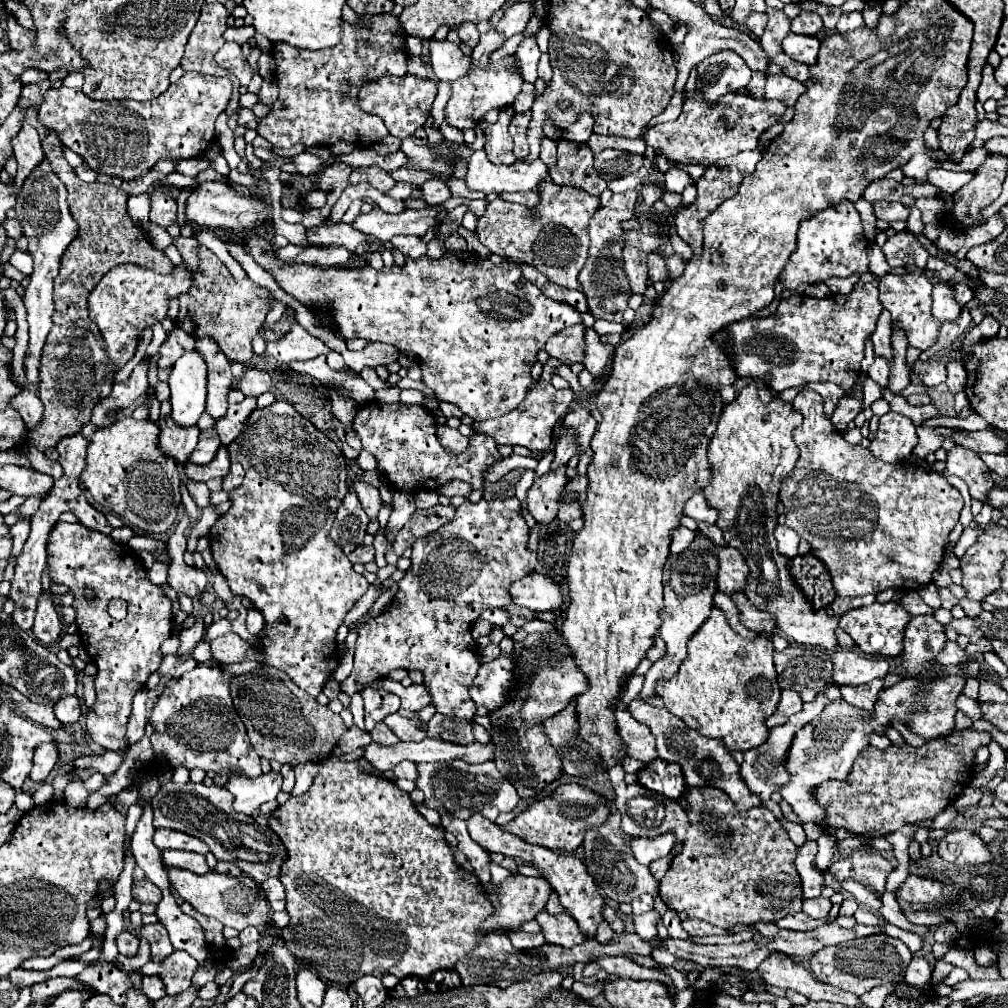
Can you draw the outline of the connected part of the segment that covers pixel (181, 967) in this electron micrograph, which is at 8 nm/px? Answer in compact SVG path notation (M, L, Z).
M174 952L172 956L168 956L158 966L150 962L146 966L142 966L138 972L142 972L142 976L160 974L162 982L166 986L166 994L168 996L178 996L180 992L190 988L190 978L192 978L196 968L198 968L198 962L194 958L190 958L190 954Z

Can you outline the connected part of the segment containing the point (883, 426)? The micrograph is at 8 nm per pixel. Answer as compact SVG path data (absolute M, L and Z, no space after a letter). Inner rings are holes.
M890 410L880 418L878 432L870 442L870 452L884 462L906 462L916 442L918 436L912 420Z

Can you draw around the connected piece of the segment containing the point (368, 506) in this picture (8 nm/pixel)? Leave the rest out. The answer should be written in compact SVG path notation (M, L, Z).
M352 460L352 462L348 464L346 472L348 472L348 490L356 492L356 496L358 496L358 500L360 500L364 512L366 512L370 518L376 518L376 516L378 516L378 508L380 508L380 504L382 504L378 490L376 490L374 486L370 486L370 484L366 484L366 482L360 480L360 476L364 474L364 470L356 464L356 460Z

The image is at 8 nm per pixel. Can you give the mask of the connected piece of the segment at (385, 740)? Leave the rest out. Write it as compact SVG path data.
M378 724L378 726L370 732L370 736L372 736L372 742L376 742L376 744L390 744L390 746L392 746L394 742L400 742L386 724Z

